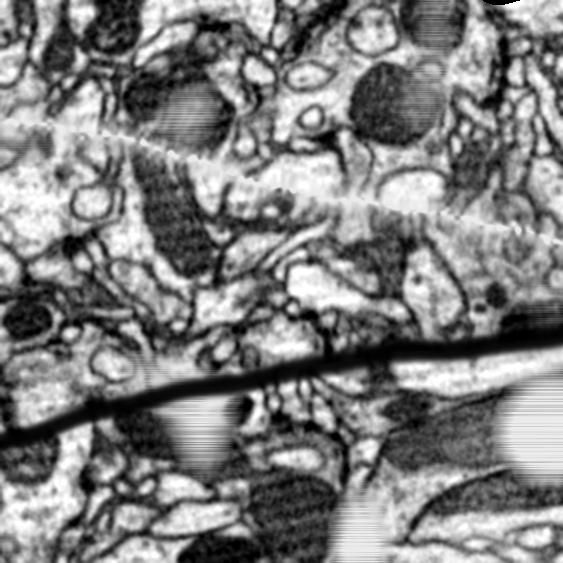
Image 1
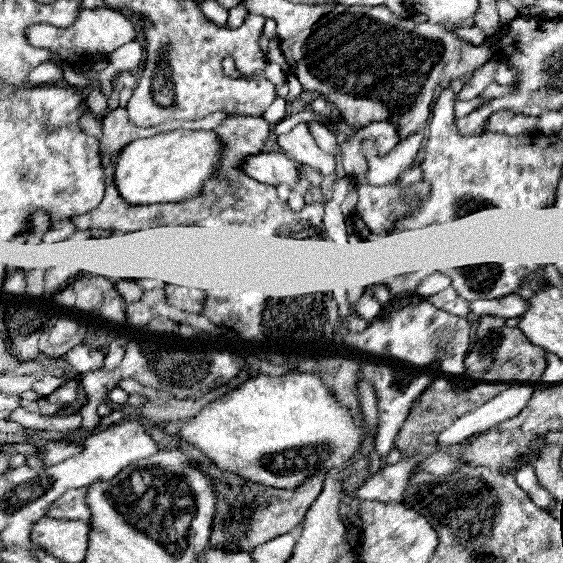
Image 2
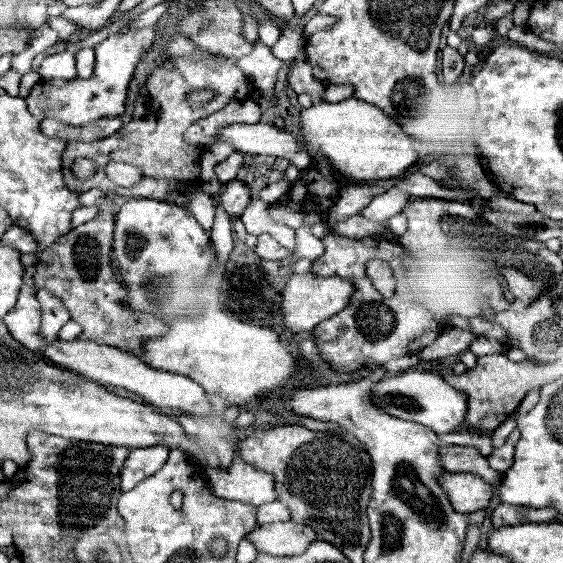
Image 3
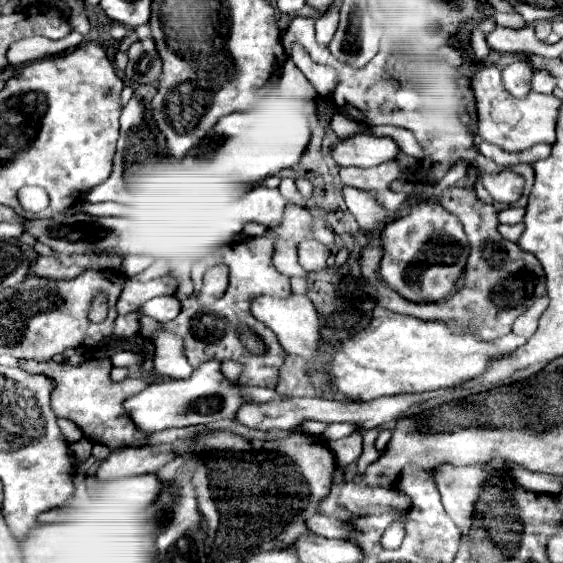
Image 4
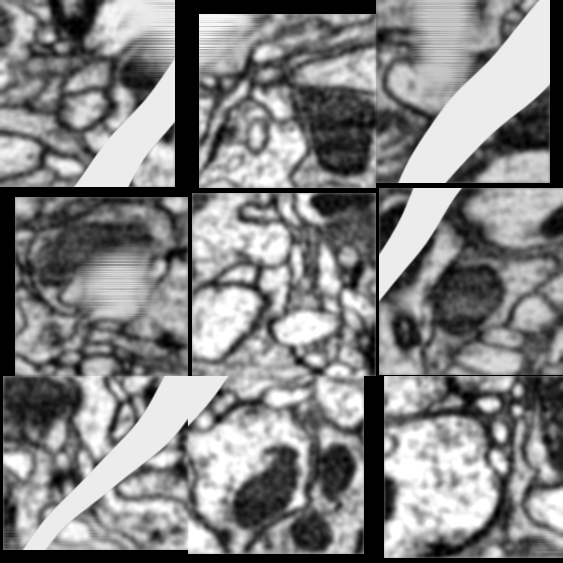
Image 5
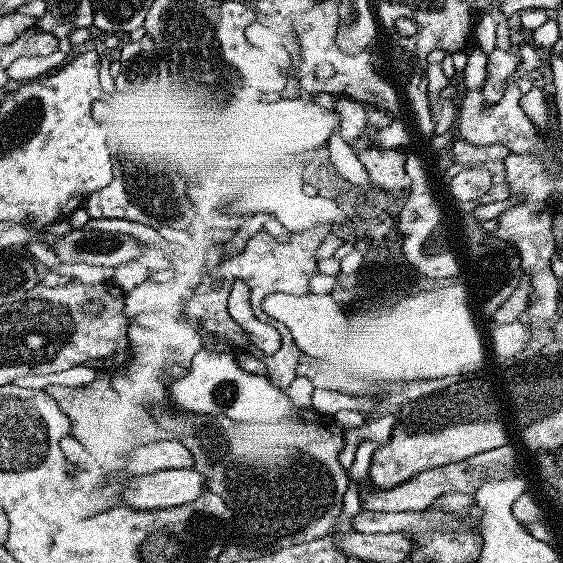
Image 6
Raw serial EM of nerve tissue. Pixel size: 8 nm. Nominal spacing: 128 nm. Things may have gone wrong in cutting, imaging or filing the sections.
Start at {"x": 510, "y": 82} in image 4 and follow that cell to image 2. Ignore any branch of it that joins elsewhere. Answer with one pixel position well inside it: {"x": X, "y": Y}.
{"x": 485, "y": 75}

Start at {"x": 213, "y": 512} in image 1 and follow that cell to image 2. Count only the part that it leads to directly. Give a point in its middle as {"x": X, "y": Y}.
{"x": 68, "y": 540}

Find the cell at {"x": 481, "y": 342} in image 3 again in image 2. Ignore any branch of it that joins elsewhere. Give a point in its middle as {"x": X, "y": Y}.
{"x": 67, "y": 394}

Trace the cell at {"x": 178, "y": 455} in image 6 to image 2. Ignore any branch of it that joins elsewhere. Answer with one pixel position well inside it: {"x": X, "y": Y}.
{"x": 72, "y": 505}

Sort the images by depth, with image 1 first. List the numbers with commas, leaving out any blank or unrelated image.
1, 6, 4, 3, 5, 2

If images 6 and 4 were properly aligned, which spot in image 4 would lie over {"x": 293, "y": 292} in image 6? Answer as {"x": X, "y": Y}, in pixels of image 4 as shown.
{"x": 287, "y": 300}

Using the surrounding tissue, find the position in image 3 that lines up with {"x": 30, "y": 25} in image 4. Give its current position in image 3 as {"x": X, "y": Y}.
{"x": 560, "y": 21}

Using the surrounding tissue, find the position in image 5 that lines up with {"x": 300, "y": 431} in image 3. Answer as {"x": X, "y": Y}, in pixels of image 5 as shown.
{"x": 503, "y": 256}

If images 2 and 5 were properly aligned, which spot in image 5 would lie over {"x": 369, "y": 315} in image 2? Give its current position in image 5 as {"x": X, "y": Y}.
{"x": 214, "y": 419}

